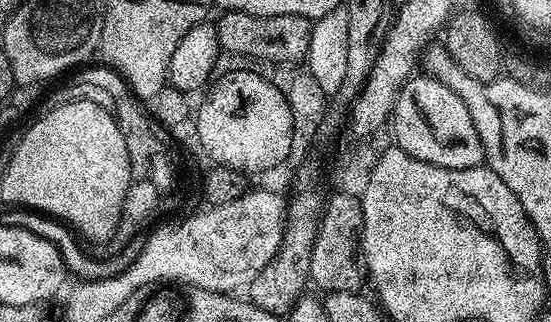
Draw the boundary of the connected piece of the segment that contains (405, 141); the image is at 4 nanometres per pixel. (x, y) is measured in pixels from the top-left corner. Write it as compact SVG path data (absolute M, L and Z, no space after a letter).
M417 73L404 82L404 88L398 93L396 104L392 110L390 128L395 146L401 147L410 157L418 161L426 161L430 165L438 165L446 169L470 169L479 167L485 162L484 146L478 137L478 129L470 117L470 109L462 103L462 97L454 93L454 89L446 89L442 81L438 81L431 74Z

